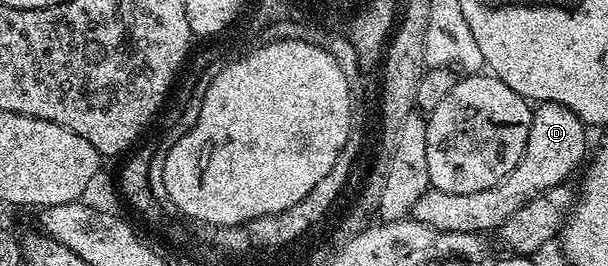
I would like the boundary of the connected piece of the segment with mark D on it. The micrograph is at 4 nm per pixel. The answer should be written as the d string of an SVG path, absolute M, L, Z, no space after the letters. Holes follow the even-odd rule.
M553 102L539 103L532 112L530 132L520 163L505 176L503 182L491 186L489 190L465 194L429 188L425 194L418 196L418 204L414 204L411 217L442 232L483 235L484 230L499 231L501 224L510 220L510 216L514 216L518 208L530 204L530 200L544 197L545 192L550 188L565 185L569 181L568 177L576 169L577 171L581 169L589 153L587 133L589 134L589 131L584 121L574 112L570 112L570 108ZM580 161L582 161L581 166Z

